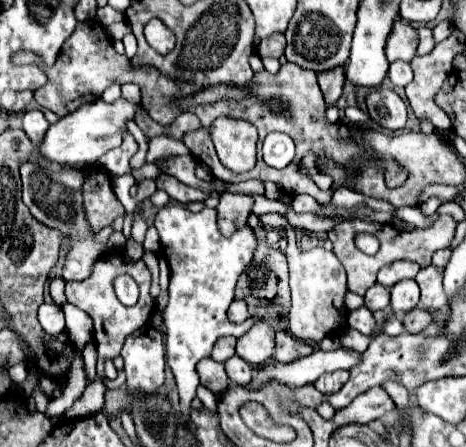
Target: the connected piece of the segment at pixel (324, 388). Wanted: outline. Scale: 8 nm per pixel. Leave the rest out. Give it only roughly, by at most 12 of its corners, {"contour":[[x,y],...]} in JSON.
{"contour":[[337,370],[321,376],[315,382],[321,394],[329,396],[339,392],[345,380],[347,370]]}

